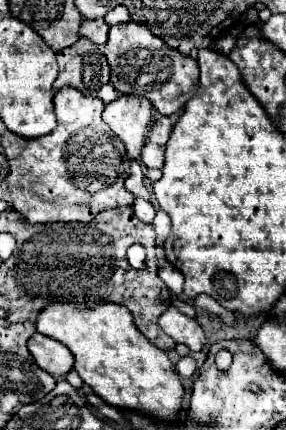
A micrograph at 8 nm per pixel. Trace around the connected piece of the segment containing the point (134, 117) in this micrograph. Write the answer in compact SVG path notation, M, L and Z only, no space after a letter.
M120 96L104 108L102 118L112 128L112 132L124 142L128 158L140 160L144 134L152 120L152 104L144 102L144 98Z

